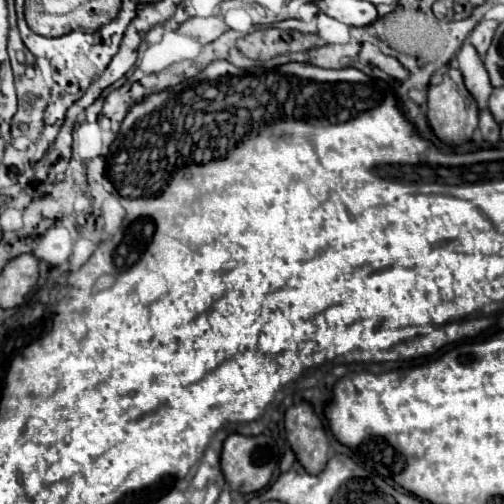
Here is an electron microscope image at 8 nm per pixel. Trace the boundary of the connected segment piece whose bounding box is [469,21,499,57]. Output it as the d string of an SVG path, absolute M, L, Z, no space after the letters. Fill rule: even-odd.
M481 21L481 23L477 23L475 25L475 29L471 31L471 43L473 43L473 47L481 53L481 57L487 53L487 49L489 49L489 45L491 45L491 39L493 39L493 35L495 35L495 29L497 29L497 21Z

